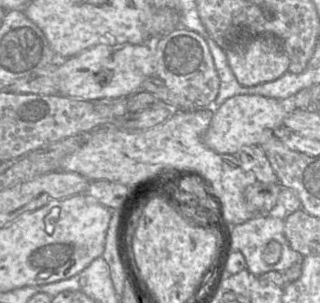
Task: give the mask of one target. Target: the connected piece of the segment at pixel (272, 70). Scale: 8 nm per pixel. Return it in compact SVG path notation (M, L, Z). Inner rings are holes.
M269 34L229 46L226 56L239 84L247 87L274 81L289 67L289 58L281 41Z

